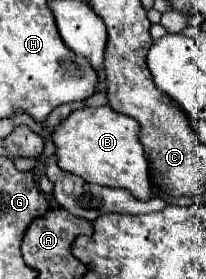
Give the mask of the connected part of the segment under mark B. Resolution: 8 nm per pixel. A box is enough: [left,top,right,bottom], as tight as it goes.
[52,106,150,198]

